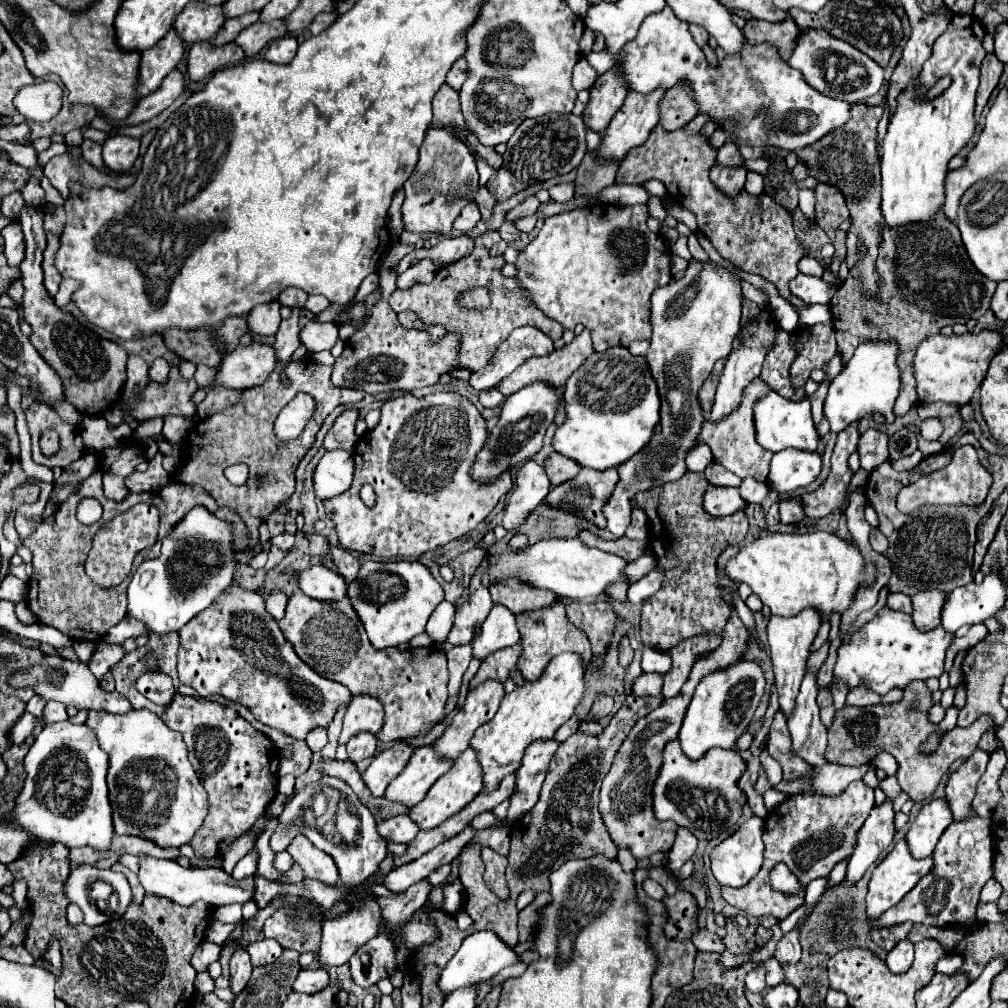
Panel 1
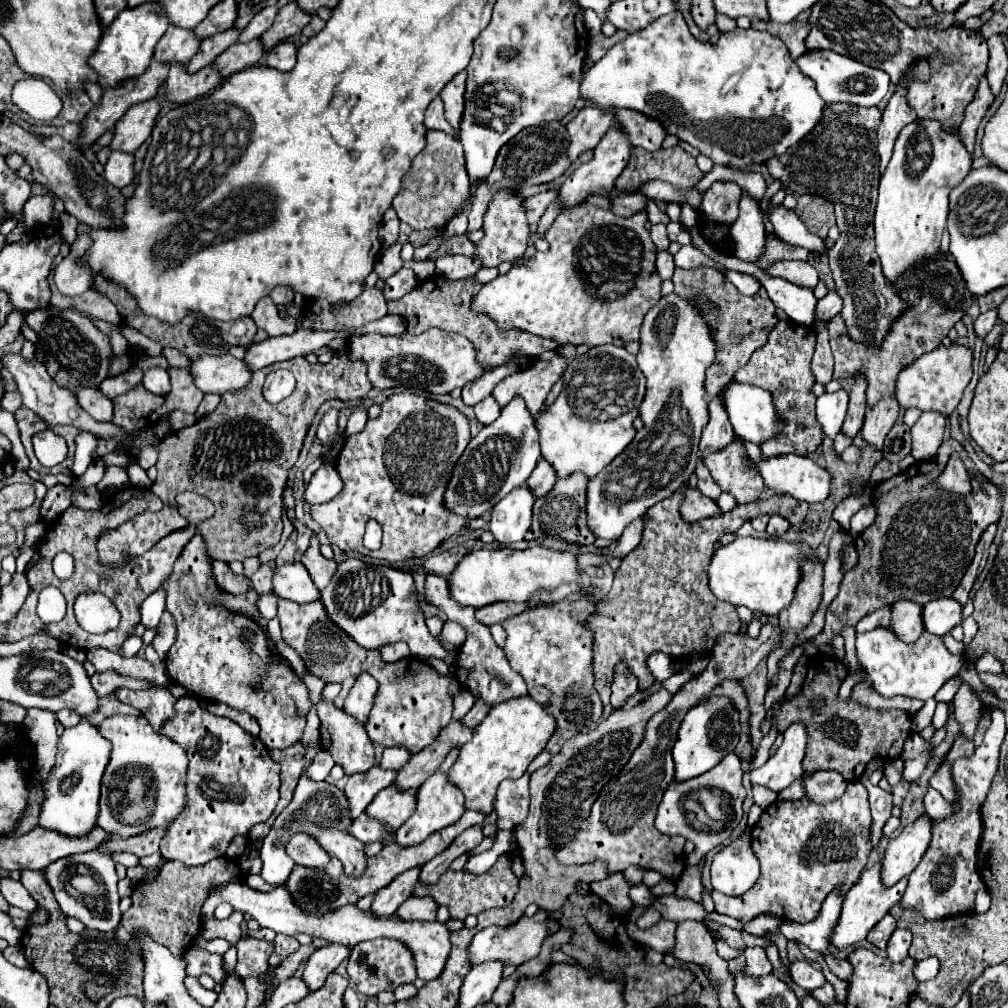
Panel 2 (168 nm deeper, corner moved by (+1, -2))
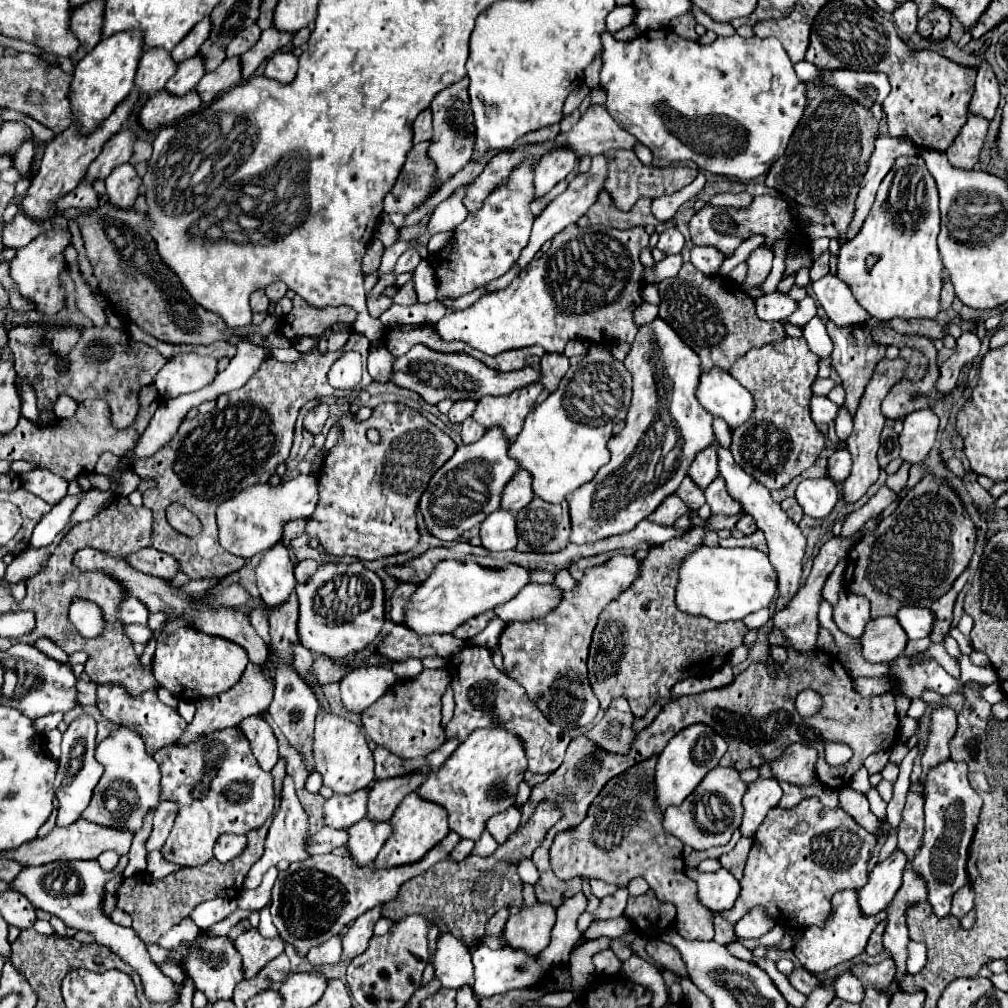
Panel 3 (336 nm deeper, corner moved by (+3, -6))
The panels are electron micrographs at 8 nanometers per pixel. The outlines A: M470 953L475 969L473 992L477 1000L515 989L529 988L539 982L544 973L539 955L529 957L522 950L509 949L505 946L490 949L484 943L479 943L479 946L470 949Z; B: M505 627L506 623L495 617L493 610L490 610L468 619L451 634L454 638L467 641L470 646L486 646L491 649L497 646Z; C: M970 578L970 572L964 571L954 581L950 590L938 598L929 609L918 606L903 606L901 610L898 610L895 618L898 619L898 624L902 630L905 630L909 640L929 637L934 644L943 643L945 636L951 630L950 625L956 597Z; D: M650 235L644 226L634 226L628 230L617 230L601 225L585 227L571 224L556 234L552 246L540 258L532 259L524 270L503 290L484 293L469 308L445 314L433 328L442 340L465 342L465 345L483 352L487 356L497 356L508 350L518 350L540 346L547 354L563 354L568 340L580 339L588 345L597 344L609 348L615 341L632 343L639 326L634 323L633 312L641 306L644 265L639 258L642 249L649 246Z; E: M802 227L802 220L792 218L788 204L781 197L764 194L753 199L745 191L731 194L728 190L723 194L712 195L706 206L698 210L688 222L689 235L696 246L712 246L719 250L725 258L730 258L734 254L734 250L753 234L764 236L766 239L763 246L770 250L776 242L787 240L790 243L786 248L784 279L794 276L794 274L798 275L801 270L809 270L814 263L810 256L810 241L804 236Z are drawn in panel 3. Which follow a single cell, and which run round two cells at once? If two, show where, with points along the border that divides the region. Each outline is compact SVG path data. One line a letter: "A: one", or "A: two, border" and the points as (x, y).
A: one
B: two, border (494, 616), (481, 630), (468, 642)
C: two, border (929, 608), (934, 616), (929, 636)
D: one
E: two, border (753, 199), (748, 205), (743, 207), (716, 206), (706, 203)

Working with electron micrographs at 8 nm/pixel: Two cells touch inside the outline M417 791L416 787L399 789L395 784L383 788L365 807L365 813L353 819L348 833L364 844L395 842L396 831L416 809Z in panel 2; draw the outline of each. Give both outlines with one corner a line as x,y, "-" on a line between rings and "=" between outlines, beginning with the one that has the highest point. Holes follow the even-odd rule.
395,784
387,786
365,807
365,813
387,829
397,831
415,811
417,791
416,787
403,790
=
361,814
353,819
352,825
347,828
348,833
360,841
360,843
369,844
374,842
391,843
395,842
396,830
389,830
376,820
368,817
368,814

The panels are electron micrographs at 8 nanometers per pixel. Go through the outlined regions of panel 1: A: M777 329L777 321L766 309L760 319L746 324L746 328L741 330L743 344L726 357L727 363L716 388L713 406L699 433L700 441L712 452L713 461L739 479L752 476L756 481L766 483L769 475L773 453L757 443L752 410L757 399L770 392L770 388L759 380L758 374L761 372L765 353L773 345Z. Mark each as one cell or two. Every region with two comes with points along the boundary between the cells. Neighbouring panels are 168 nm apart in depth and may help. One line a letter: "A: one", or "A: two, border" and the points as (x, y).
A: two, border (757, 377), (744, 388), (741, 403), (735, 410), (718, 422), (712, 422), (707, 419)

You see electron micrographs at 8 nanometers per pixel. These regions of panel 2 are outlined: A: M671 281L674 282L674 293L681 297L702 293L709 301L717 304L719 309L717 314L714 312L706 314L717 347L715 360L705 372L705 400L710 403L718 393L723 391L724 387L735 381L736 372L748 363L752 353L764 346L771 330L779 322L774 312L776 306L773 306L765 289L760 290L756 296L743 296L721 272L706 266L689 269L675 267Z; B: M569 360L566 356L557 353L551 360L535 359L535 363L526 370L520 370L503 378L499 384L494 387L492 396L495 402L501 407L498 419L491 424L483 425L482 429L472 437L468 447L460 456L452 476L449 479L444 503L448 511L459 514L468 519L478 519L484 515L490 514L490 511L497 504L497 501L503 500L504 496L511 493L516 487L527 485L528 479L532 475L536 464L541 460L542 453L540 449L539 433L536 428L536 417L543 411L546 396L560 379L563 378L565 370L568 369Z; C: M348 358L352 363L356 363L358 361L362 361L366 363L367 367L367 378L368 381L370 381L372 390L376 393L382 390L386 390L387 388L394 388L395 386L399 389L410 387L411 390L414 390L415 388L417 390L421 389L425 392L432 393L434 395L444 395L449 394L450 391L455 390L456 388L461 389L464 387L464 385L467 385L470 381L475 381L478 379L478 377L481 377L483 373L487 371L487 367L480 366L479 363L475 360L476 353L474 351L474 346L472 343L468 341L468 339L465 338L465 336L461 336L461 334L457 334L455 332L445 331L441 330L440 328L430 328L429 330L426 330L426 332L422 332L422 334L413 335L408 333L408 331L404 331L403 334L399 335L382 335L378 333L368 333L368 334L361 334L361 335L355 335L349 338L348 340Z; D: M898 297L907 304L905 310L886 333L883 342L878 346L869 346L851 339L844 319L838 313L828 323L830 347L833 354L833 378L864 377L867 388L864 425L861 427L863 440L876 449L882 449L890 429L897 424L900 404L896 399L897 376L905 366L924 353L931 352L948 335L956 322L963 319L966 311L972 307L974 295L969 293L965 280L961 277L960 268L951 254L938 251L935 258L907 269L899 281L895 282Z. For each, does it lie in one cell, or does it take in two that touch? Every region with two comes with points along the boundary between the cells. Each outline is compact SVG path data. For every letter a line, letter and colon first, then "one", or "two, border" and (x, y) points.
A: one
B: two, border (501, 407), (518, 395), (524, 400), (526, 408), (535, 417)
C: one
D: one

